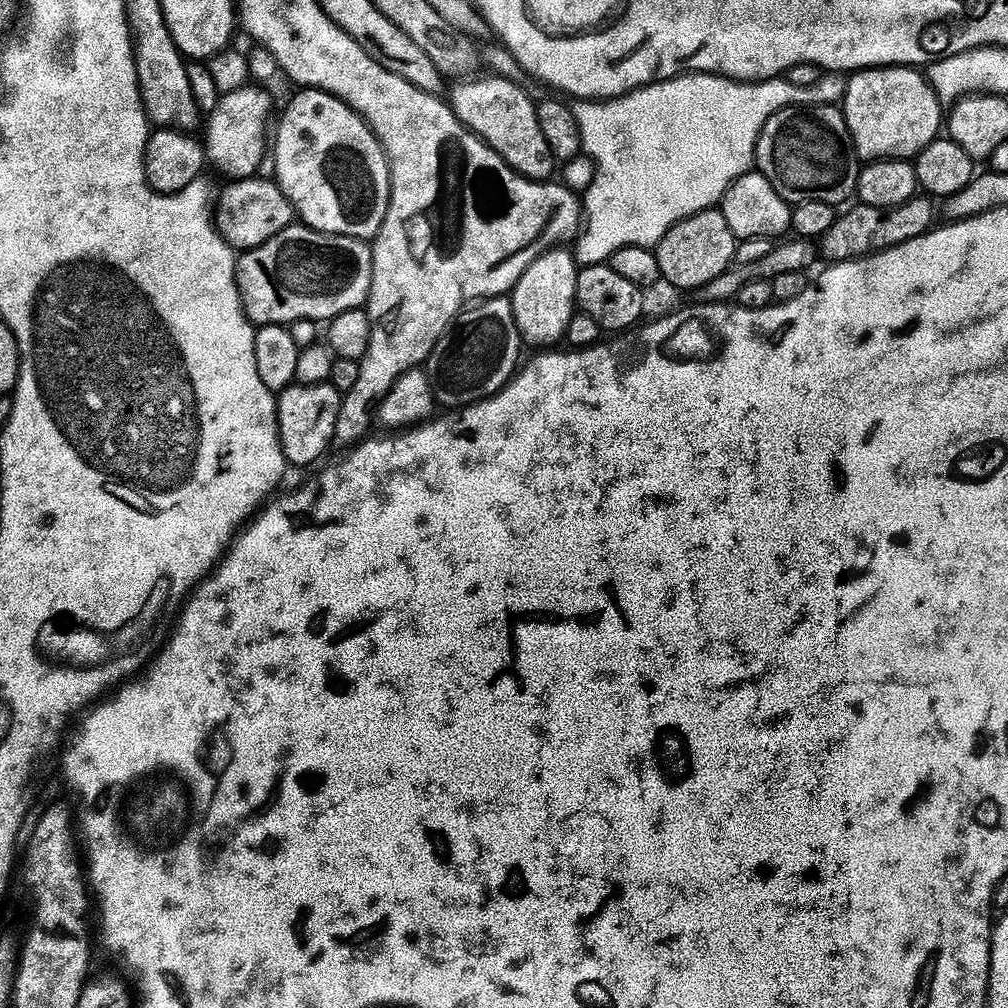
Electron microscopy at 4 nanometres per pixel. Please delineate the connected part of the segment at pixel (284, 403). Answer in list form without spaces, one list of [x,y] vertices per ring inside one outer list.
[[[299,382],[279,393],[276,413],[280,423],[280,445],[284,448],[284,458],[293,469],[308,468],[316,464],[328,452],[328,447],[338,436],[340,427],[340,411],[344,409],[344,396],[335,388],[335,383],[327,384],[301,384]]]

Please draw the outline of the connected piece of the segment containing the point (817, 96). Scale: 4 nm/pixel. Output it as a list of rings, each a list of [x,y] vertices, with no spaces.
[[[685,74],[683,76],[677,76],[674,80],[666,80],[663,84],[657,84],[650,88],[641,88],[639,91],[632,93],[628,96],[621,97],[619,100],[615,102],[576,102],[571,105],[571,109],[573,114],[576,116],[576,121],[578,122],[578,126],[580,127],[580,137],[582,138],[582,142],[584,143],[583,151],[596,163],[596,180],[592,183],[592,188],[586,194],[586,227],[583,229],[582,235],[579,237],[579,244],[577,248],[574,248],[577,261],[583,267],[596,267],[600,264],[609,263],[613,255],[616,252],[620,252],[624,248],[650,248],[655,249],[657,246],[670,232],[670,230],[678,223],[692,218],[695,219],[704,213],[713,211],[715,205],[716,207],[723,201],[724,197],[728,195],[729,189],[739,181],[742,177],[749,175],[753,171],[753,164],[756,160],[756,152],[758,150],[758,144],[760,142],[760,138],[768,124],[768,122],[776,117],[778,114],[782,112],[786,112],[788,110],[792,110],[794,108],[800,108],[796,110],[804,110],[806,106],[832,106],[836,104],[836,106],[841,105],[844,101],[844,98],[847,94],[847,85],[846,80],[843,75],[840,74],[828,74],[825,75],[824,79],[820,80],[818,85],[812,88],[804,88],[794,86],[792,83],[788,82],[787,79],[777,78],[770,81],[761,81],[761,82],[743,82],[743,81],[733,81],[728,77],[714,76],[711,74]]]

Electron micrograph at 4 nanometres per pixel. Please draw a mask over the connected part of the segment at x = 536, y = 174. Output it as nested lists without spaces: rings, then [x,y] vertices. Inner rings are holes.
[[[484,74],[481,80],[476,79],[468,78],[457,83],[460,85],[452,92],[450,107],[457,118],[465,128],[469,128],[488,147],[494,149],[515,172],[529,180],[551,181],[555,172],[557,175],[558,161],[546,142],[546,134],[542,134],[536,113],[537,101],[532,101],[525,89],[498,75]]]

